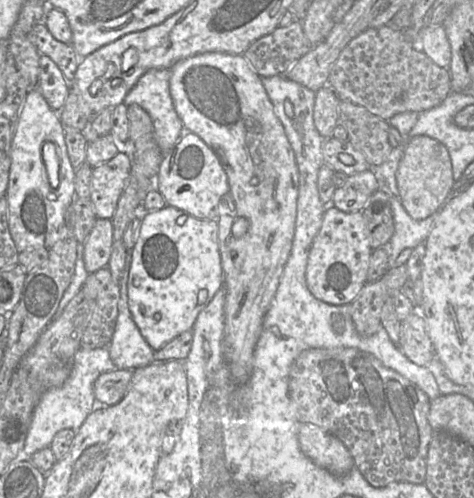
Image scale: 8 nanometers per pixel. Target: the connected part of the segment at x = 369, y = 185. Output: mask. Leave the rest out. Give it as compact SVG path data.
M368 169L349 176L344 186L336 188L330 205L345 213L362 212L377 190L378 175Z

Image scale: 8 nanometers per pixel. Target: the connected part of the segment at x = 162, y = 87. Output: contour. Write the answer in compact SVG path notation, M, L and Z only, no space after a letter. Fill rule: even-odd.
M151 69L145 72L124 98L129 106L138 104L150 115L153 138L163 154L178 142L186 131L170 94L171 69Z

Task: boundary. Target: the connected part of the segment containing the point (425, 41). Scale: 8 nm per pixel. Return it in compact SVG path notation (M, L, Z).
M442 24L422 27L414 42L435 64L448 68L451 62L451 46Z

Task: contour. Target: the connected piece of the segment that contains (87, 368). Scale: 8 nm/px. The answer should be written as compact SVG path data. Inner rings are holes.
M107 347L80 348L74 356L74 365L70 376L59 387L46 390L36 405L22 451L23 458L31 457L38 451L50 447L56 434L70 429L77 432L88 415L94 410L94 382L103 373L118 370L115 368Z

